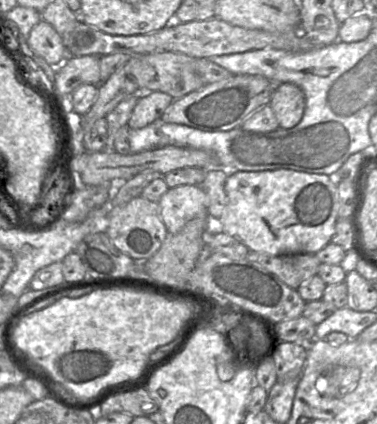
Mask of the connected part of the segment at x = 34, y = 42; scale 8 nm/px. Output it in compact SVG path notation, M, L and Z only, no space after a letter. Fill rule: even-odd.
M40 20L26 37L26 43L37 56L49 65L58 67L67 58L62 37L46 21Z

